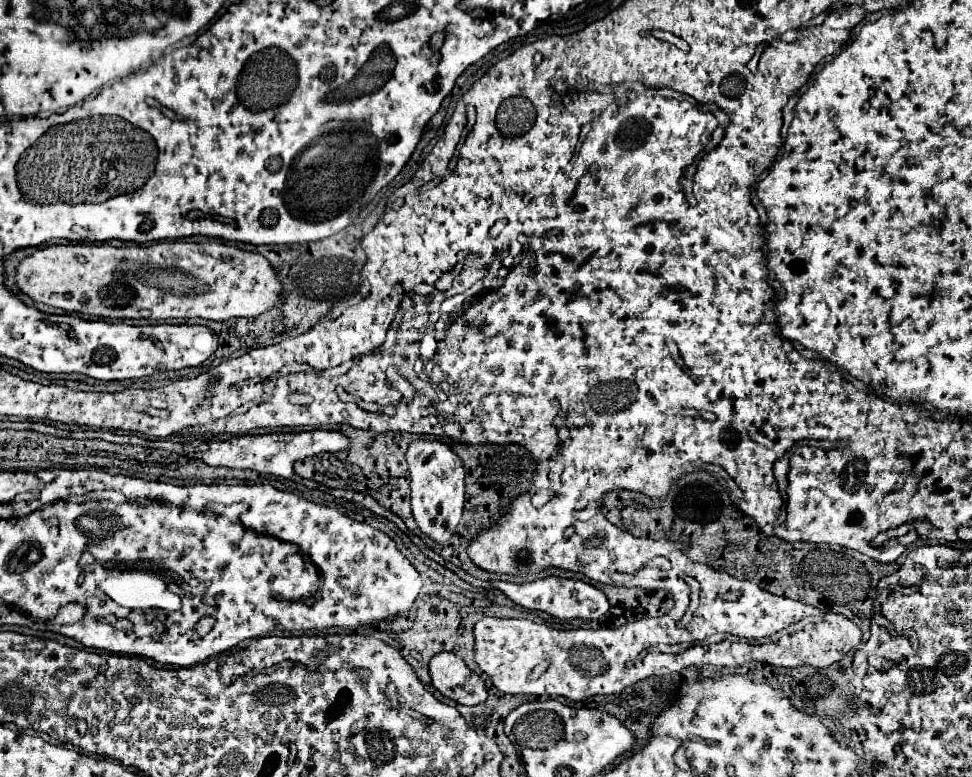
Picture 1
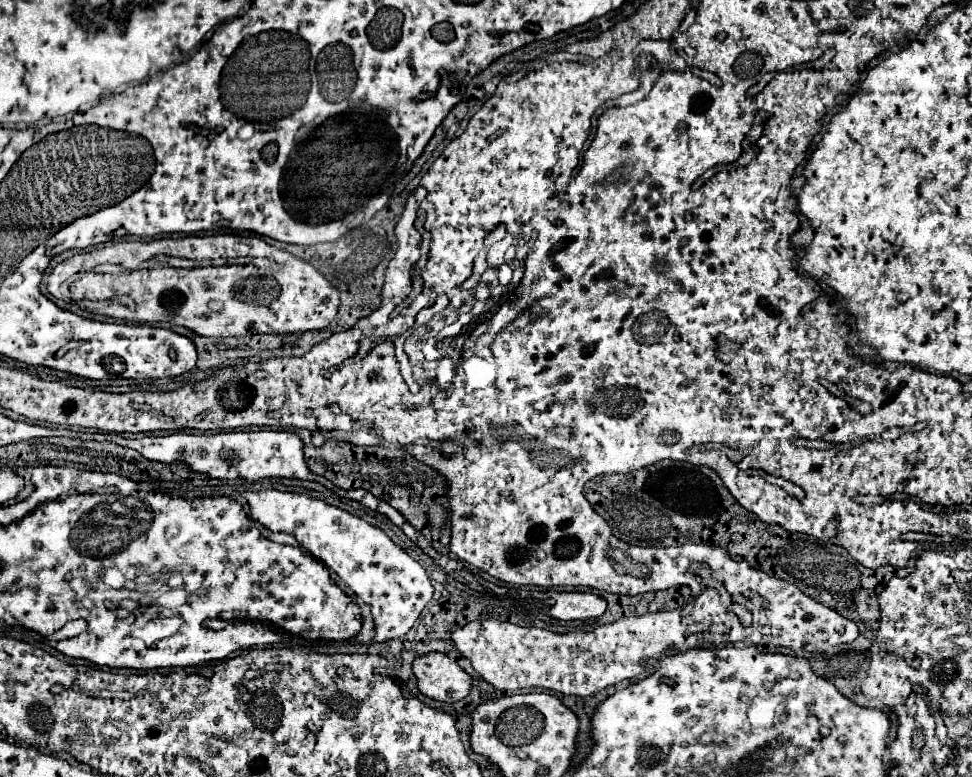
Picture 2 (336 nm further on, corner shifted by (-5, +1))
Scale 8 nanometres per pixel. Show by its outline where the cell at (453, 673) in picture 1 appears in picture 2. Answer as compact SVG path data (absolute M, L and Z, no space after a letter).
M428 652L414 660L414 676L424 696L440 702L458 702L470 694L472 676L456 660L440 652Z

